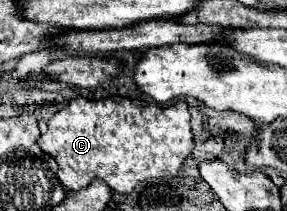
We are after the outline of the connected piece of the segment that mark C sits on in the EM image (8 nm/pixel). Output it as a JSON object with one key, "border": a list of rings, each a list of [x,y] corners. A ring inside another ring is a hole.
{"border":[[[79,96],[49,120],[49,130],[39,136],[39,146],[57,160],[57,176],[67,190],[81,190],[93,178],[101,178],[111,190],[129,194],[147,178],[179,172],[195,146],[189,120],[185,102],[161,106],[139,104],[133,98],[87,100]]]}

